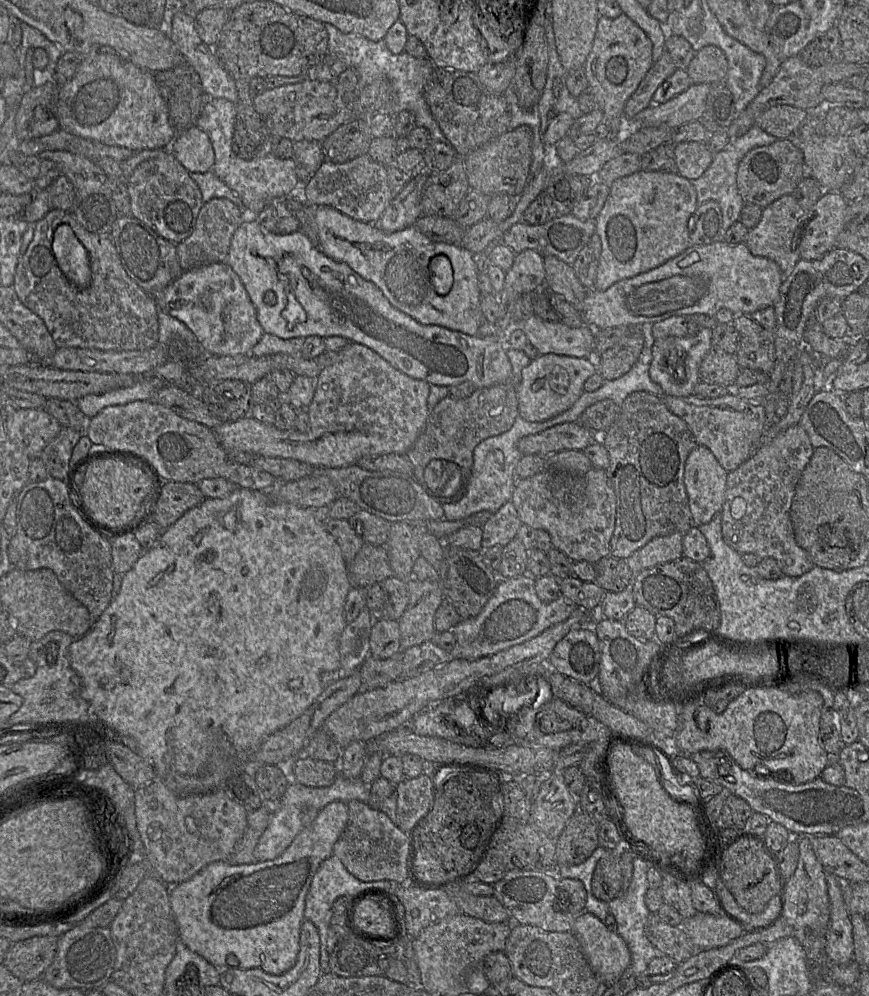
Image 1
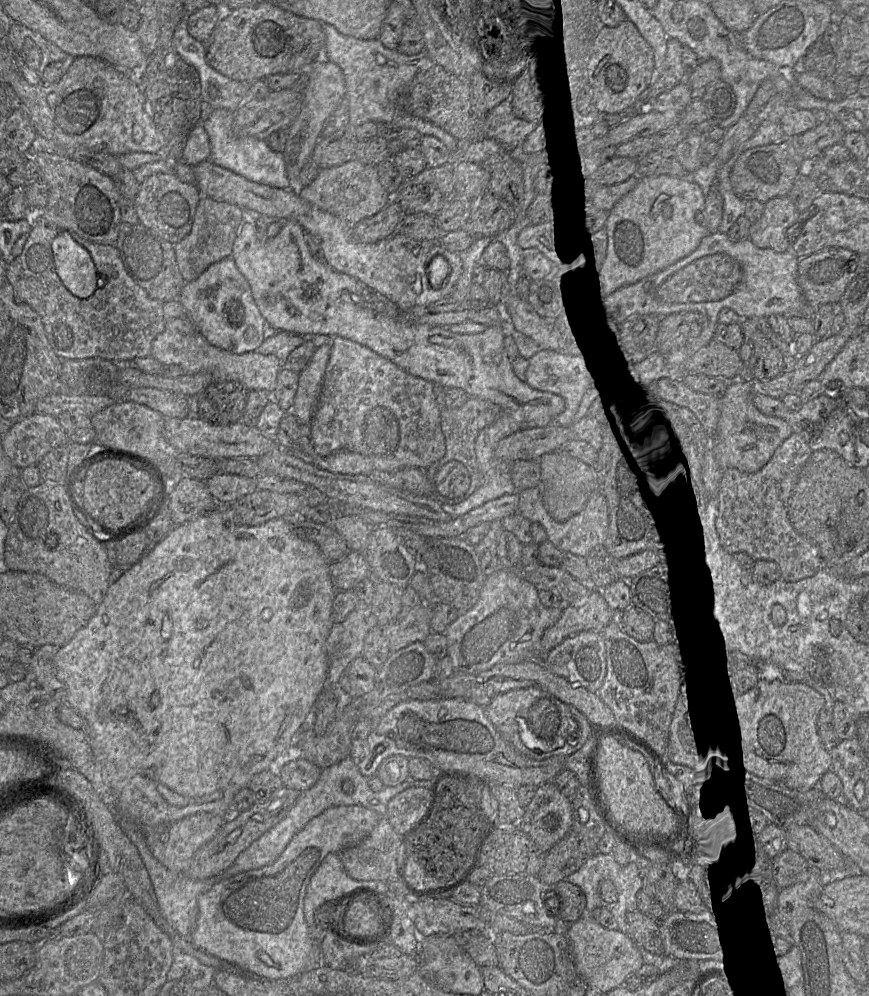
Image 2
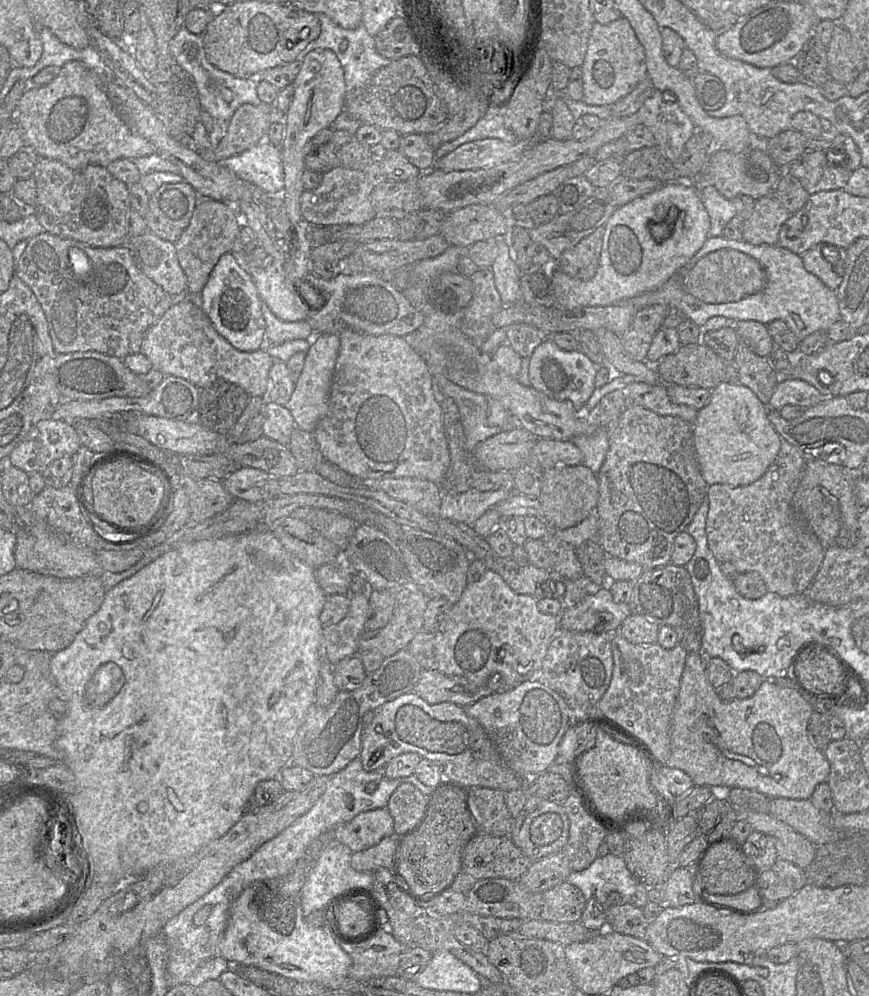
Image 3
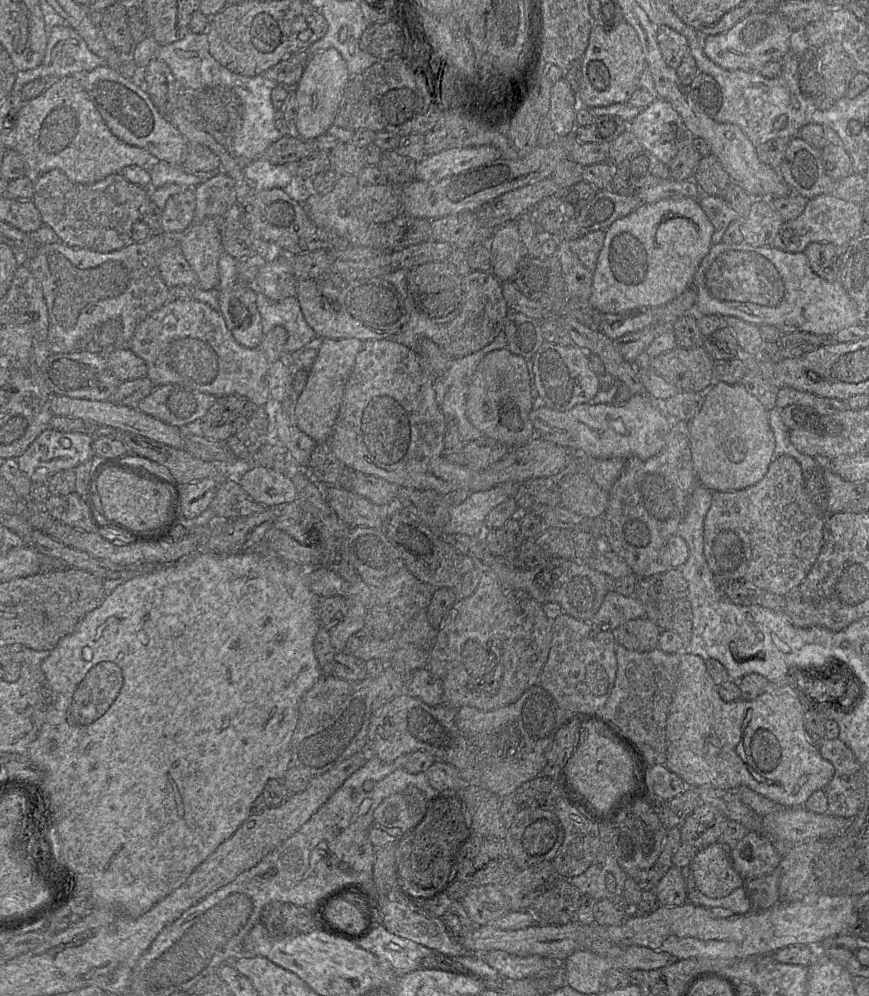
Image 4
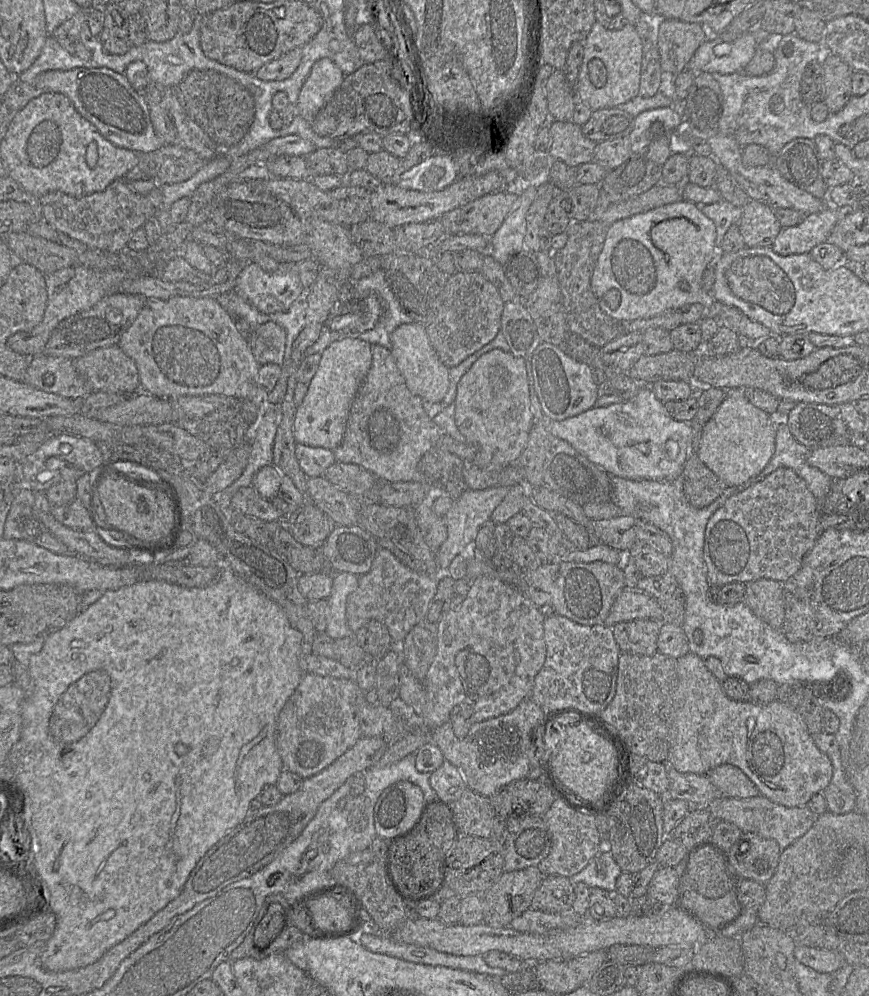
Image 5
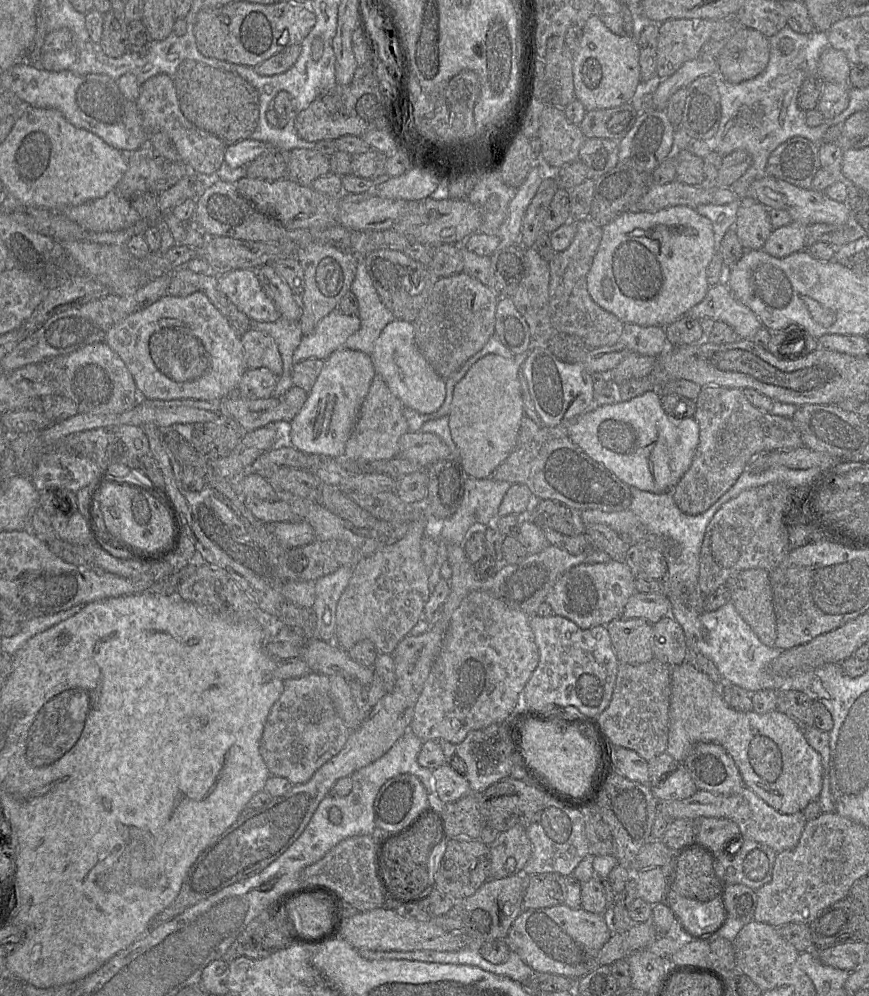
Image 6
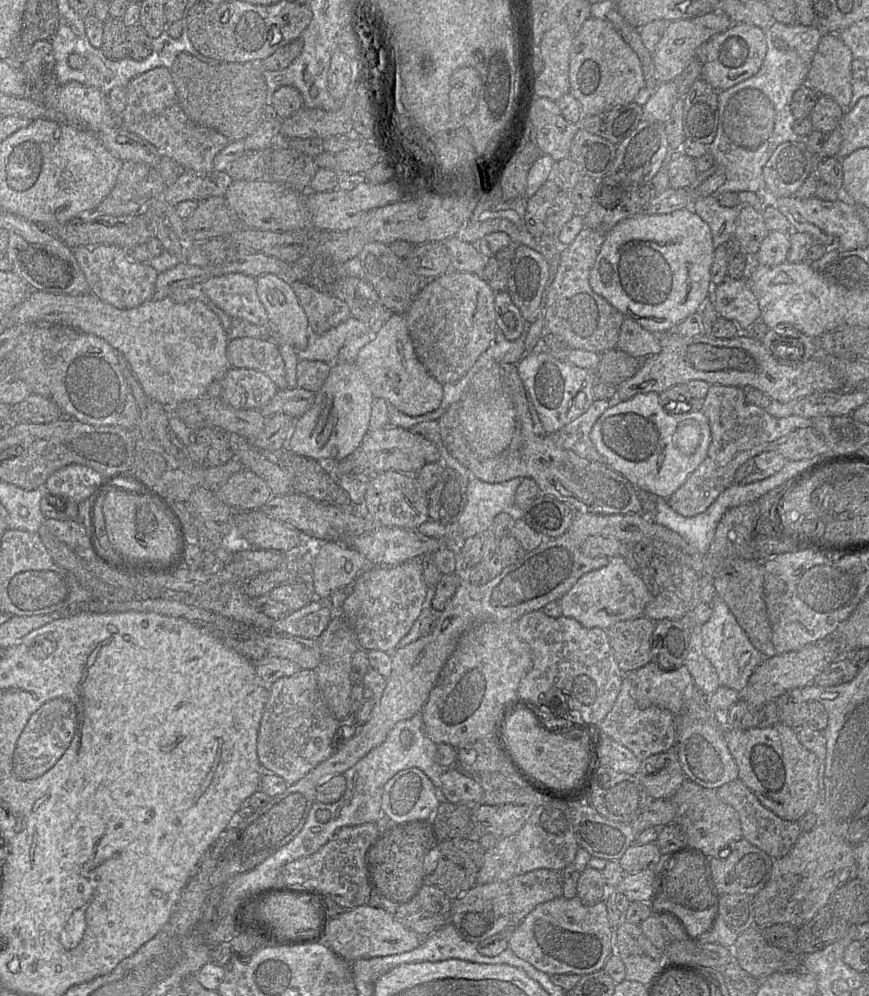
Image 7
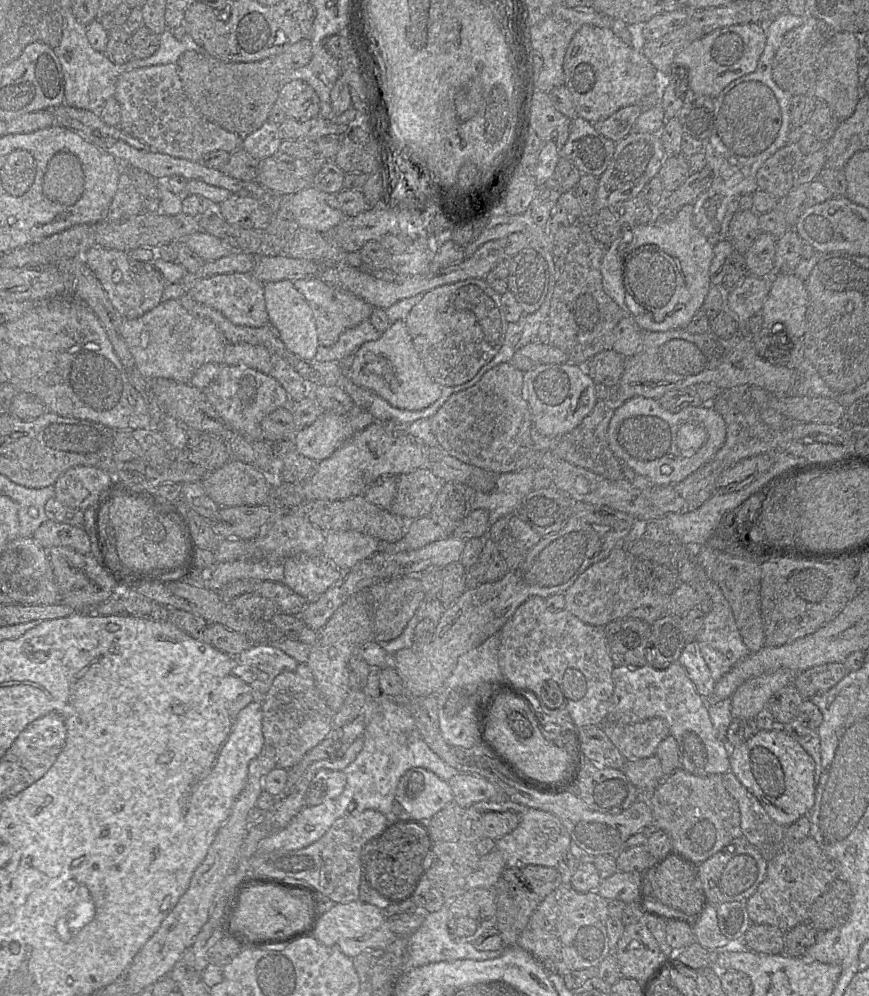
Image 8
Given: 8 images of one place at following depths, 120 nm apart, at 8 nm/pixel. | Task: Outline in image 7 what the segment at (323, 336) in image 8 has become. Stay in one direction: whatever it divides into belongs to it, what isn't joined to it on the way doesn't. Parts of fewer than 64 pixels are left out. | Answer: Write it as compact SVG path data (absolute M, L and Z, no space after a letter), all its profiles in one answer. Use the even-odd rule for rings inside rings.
M304 281L290 284L309 324L309 331L323 334L350 316L346 302L328 292L317 290Z

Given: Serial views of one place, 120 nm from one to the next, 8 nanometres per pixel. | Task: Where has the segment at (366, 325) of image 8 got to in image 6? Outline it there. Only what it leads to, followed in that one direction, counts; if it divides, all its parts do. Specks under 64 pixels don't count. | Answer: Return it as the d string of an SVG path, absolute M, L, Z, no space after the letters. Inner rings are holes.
M338 309L332 311L318 323L310 335L302 337L293 354L293 366L311 358L326 360L334 351L344 347L346 340L360 326L358 315L347 315Z

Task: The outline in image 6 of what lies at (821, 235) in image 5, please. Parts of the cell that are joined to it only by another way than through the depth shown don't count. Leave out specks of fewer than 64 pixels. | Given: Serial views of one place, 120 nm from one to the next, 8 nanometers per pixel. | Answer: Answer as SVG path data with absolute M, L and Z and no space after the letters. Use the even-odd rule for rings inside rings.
M793 222L788 226L773 230L763 250L778 259L783 259L805 250L806 229L807 226Z

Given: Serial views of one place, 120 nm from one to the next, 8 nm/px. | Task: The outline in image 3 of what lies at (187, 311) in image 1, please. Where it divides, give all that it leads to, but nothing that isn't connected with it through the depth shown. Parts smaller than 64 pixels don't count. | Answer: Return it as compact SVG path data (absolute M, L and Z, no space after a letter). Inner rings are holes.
M232 252L223 254L215 265L209 280L201 291L201 309L214 329L235 349L241 352L267 350L266 322L262 314L261 299L251 275Z

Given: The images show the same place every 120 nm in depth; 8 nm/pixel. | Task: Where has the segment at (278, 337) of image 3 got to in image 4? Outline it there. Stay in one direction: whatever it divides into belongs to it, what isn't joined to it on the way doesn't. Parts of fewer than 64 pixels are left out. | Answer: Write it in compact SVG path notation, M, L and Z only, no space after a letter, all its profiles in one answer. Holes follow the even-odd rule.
M257 293L256 304L261 315L264 335L276 326L282 326L287 331L284 357L304 349L317 337L315 331L305 320L296 297L273 301L262 293Z

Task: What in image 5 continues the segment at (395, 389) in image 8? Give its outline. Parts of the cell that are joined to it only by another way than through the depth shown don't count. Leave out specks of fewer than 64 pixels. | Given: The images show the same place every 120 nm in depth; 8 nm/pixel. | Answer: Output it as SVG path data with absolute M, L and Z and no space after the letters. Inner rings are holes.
M417 322L402 324L393 331L391 342L391 353L405 378L408 389L423 401L433 403L442 401L449 388L449 368L440 360L432 347L426 326Z

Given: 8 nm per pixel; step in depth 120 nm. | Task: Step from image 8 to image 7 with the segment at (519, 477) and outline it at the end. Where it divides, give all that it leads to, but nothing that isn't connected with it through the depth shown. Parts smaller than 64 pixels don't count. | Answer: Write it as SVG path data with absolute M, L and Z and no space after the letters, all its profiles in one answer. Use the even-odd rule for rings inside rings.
M469 477L466 502L455 522L461 529L463 539L489 529L499 513L515 510L515 492L522 479L516 477L501 483L487 483Z

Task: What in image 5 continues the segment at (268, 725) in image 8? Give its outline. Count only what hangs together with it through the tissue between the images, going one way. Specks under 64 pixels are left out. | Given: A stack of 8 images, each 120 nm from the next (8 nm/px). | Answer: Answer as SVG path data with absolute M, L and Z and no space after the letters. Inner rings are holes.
M304 673L299 685L294 690L292 695L286 701L282 710L279 713L276 728L276 747L281 756L283 763L283 770L298 774L303 779L311 777L324 768L329 766L333 761L351 748L363 735L360 729L360 724L356 715L356 699L360 692L363 692L353 678L335 678L330 676L321 676L314 673Z

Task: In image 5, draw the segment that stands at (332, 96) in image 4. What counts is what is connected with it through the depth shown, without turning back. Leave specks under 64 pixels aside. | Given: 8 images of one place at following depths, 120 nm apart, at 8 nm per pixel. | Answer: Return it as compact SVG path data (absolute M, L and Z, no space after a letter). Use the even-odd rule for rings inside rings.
M329 58L317 60L306 78L295 105L298 115L312 122L343 82L344 75Z

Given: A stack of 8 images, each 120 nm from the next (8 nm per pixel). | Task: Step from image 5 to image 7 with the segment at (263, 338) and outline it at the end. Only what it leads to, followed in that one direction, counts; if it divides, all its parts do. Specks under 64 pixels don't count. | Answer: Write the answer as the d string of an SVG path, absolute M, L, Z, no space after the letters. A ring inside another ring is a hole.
M252 337L236 338L228 342L226 353L231 367L262 372L278 390L288 388L284 361L275 341Z

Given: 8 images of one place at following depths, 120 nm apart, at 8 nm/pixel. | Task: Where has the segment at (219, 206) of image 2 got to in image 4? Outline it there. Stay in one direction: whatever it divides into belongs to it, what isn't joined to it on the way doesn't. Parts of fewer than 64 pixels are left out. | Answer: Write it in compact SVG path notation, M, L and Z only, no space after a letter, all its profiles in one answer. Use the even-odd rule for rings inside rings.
M208 217L199 224L190 225L179 244L184 258L197 274L197 287L205 291L216 289L219 284L218 262L224 252L221 218Z

